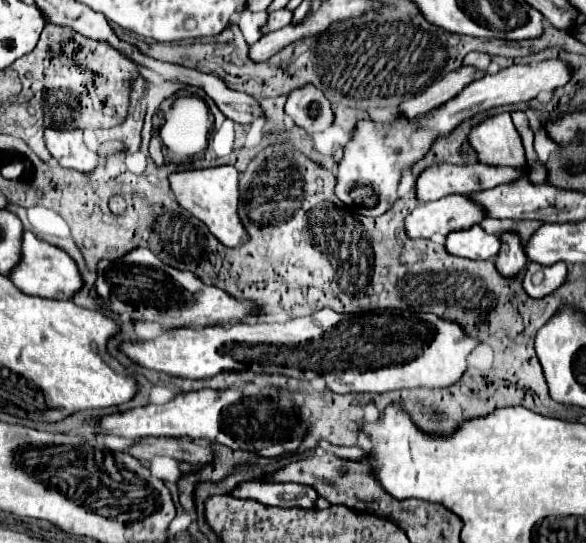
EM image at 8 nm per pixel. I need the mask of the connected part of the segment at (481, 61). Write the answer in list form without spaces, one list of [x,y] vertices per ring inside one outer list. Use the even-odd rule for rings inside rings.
[[[479,51],[469,53],[469,55],[465,57],[465,61],[463,61],[463,65],[473,65],[473,67],[479,69],[479,71],[485,71],[485,69],[489,67],[489,63],[491,63],[491,57],[489,57],[487,53],[479,53]]]

